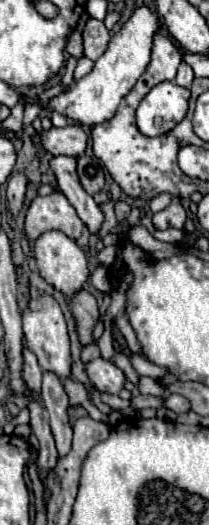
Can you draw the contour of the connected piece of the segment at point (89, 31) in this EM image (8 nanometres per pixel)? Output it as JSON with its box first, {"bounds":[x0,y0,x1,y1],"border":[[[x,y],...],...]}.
{"bounds":[82,18,110,60],"border":[[[88,18],[82,36],[84,36],[84,56],[90,60],[98,60],[110,40],[110,32],[106,30],[104,22],[96,18]]]}

